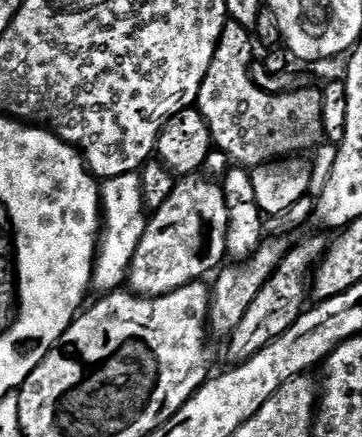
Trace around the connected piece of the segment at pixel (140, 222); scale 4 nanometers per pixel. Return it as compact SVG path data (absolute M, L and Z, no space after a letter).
M137 173L105 179L100 186L102 200L102 223L100 241L94 260L93 289L98 292L113 292L123 285L132 256L148 221L148 211L142 205L142 179Z

